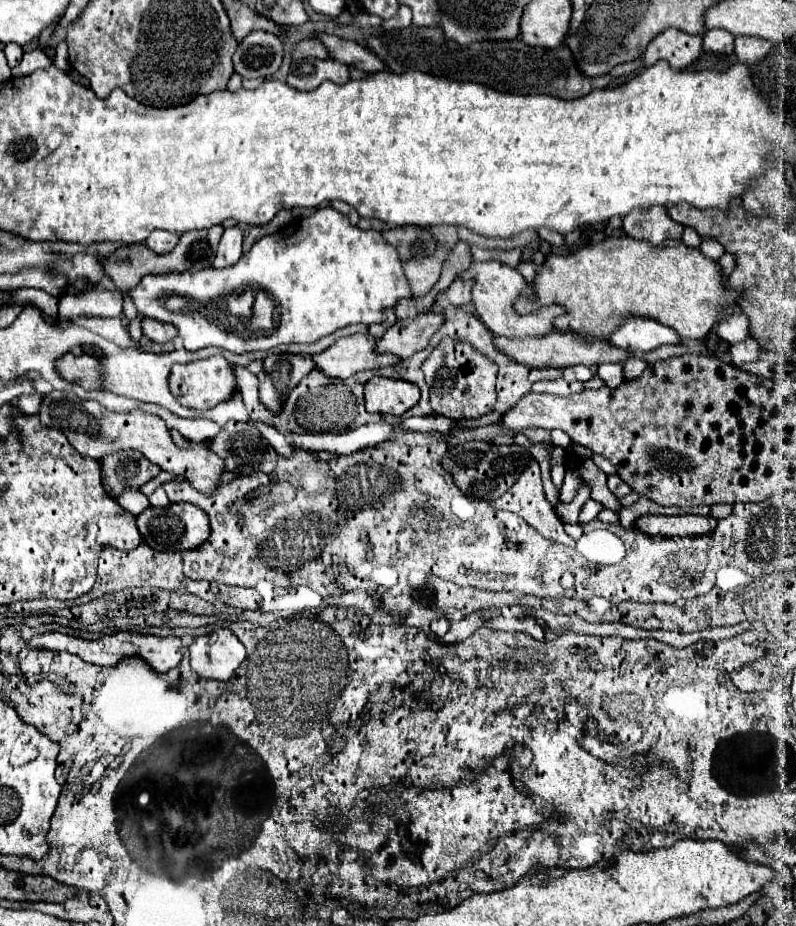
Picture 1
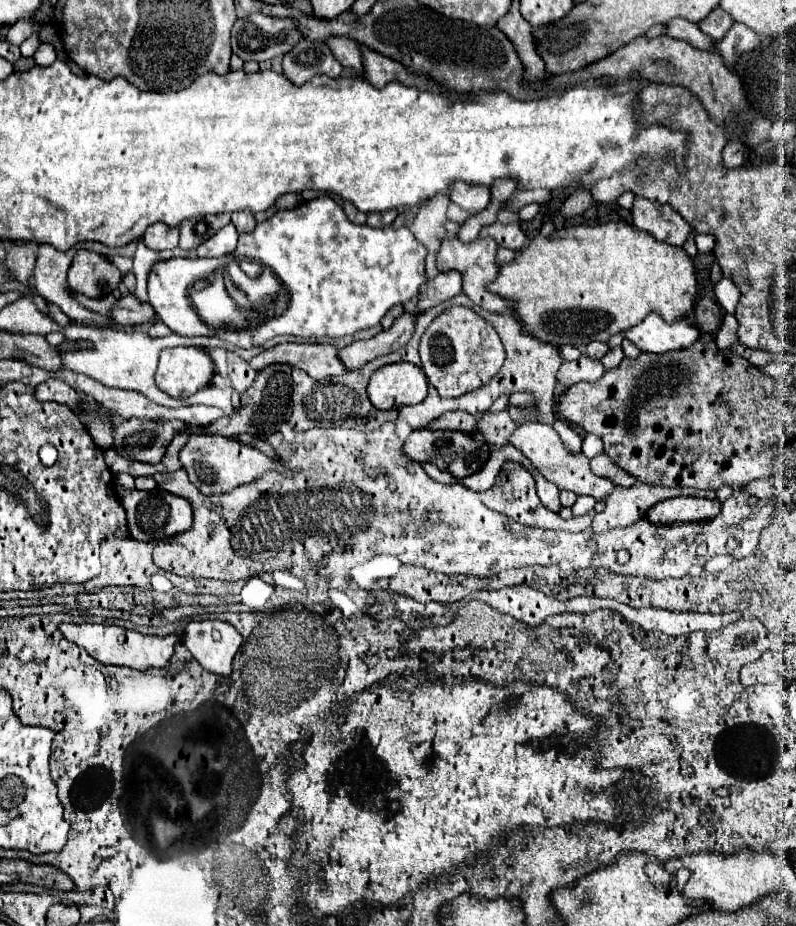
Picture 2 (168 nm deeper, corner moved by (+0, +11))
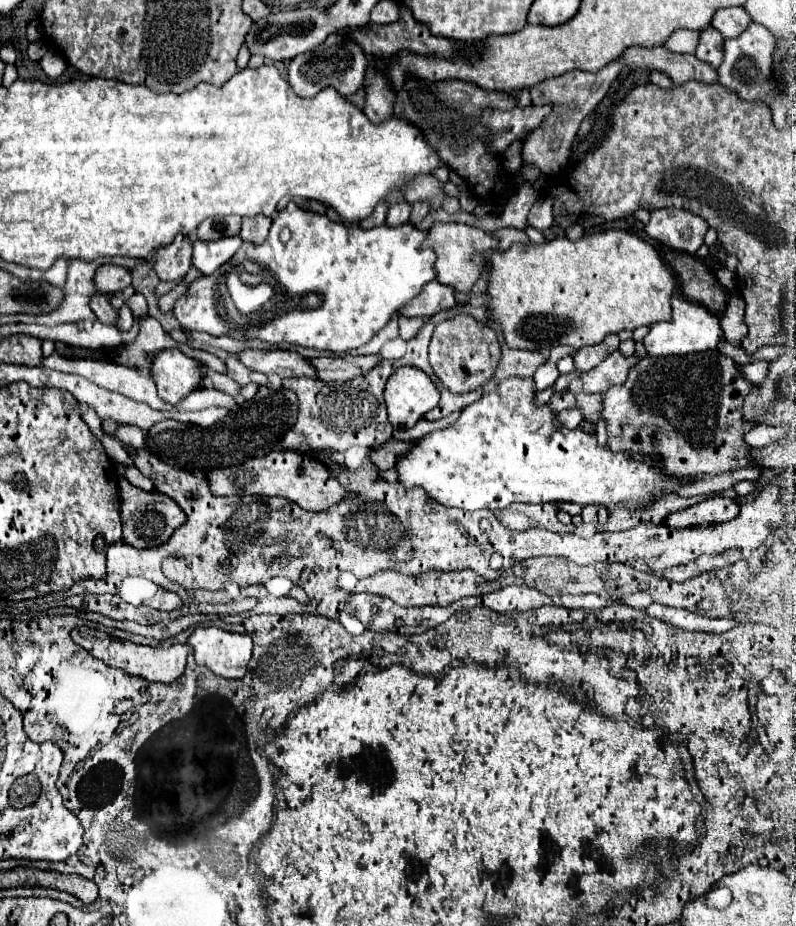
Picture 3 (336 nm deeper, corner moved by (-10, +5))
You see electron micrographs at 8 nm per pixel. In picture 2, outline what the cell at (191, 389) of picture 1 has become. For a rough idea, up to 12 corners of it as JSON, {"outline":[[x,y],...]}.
{"outline":[[165,348],[155,372],[171,398],[205,388],[213,360],[205,350]]}

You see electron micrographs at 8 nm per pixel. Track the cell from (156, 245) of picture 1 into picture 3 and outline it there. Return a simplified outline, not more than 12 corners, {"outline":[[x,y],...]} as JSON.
{"outline":[[177,234],[155,250],[159,280],[177,280],[191,266],[191,238]]}

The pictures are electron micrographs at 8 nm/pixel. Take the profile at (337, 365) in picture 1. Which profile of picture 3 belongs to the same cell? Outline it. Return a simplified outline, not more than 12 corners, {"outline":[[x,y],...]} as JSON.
{"outline":[[245,350],[239,360],[282,379],[317,378],[315,366],[289,350]]}

